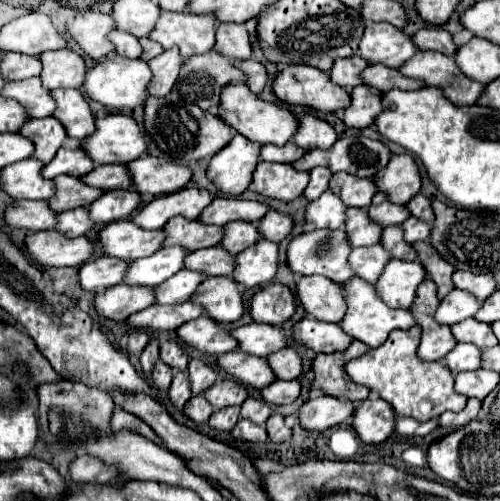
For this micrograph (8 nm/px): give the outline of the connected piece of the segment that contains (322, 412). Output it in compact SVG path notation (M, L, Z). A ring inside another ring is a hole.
M322 395L318 399L310 399L300 407L300 425L310 431L324 431L328 427L350 421L352 415L354 415L352 401Z

